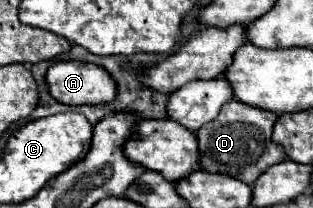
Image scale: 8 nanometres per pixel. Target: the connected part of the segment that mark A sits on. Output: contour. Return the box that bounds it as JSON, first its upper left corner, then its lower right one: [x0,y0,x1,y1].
[45,60,117,104]

